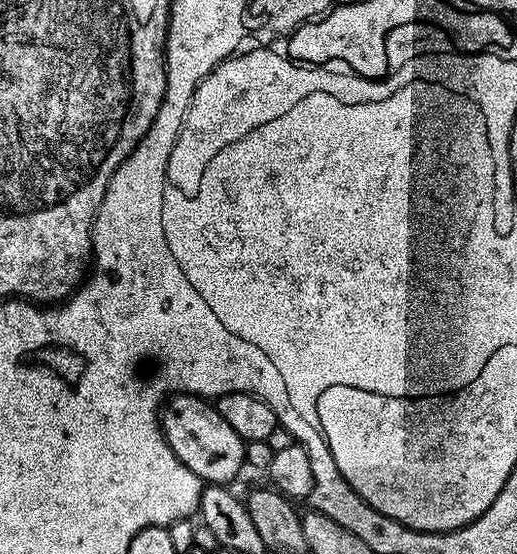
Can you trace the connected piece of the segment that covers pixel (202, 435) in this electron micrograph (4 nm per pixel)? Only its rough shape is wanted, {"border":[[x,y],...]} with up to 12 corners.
{"border":[[175,394],[160,423],[207,485],[237,478],[247,445],[209,399]]}

